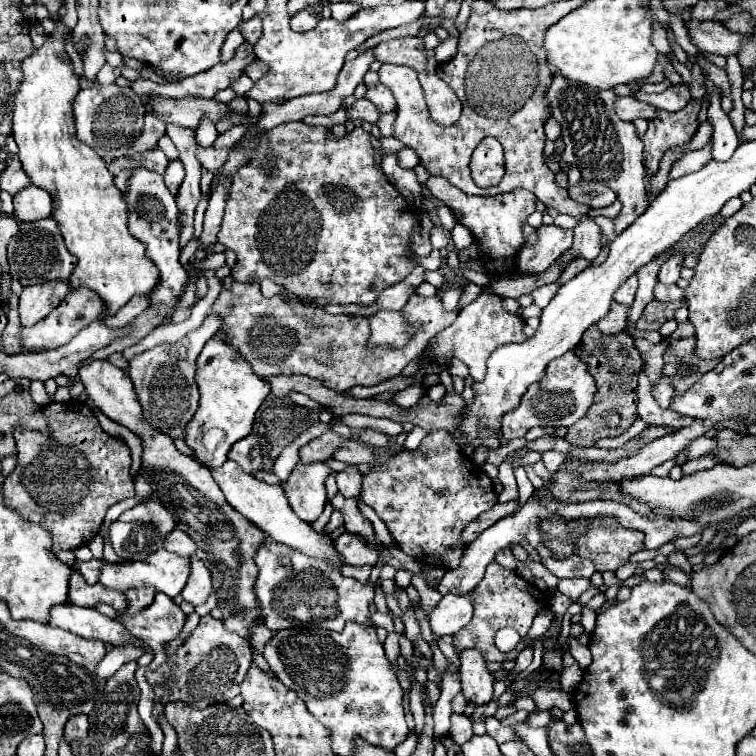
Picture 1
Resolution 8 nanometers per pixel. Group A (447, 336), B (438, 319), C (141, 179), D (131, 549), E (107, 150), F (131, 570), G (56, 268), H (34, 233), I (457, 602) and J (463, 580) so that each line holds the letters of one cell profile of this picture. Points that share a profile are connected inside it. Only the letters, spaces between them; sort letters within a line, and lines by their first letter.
A
B
C
D
E
F
G H
I
J

